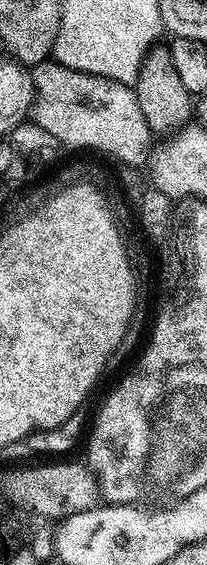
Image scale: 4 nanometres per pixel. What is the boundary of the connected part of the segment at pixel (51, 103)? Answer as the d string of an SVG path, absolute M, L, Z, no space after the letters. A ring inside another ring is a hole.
M55 62L35 65L30 72L36 99L33 121L58 138L65 148L88 148L120 160L128 166L140 166L152 154L152 133L138 106L135 91L127 84L108 78L82 74Z

